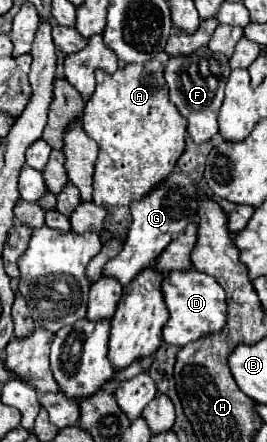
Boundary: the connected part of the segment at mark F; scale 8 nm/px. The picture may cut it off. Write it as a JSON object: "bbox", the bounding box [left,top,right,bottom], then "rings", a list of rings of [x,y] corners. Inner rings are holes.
{"bbox":[165,47,229,143],"rings":[[[207,47],[191,53],[189,57],[171,57],[165,65],[165,81],[169,85],[171,103],[187,119],[187,133],[195,143],[207,143],[219,133],[217,113],[223,103],[223,89],[229,79],[229,59],[221,53],[213,53]]]}

